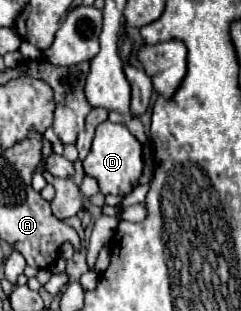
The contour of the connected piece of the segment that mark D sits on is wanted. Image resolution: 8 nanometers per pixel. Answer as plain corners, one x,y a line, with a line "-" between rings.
111,121
99,123
93,137
91,151
83,161
83,169
85,169
85,175
97,179
103,195
131,193
143,171
141,143
129,133
129,129
123,123
111,123

